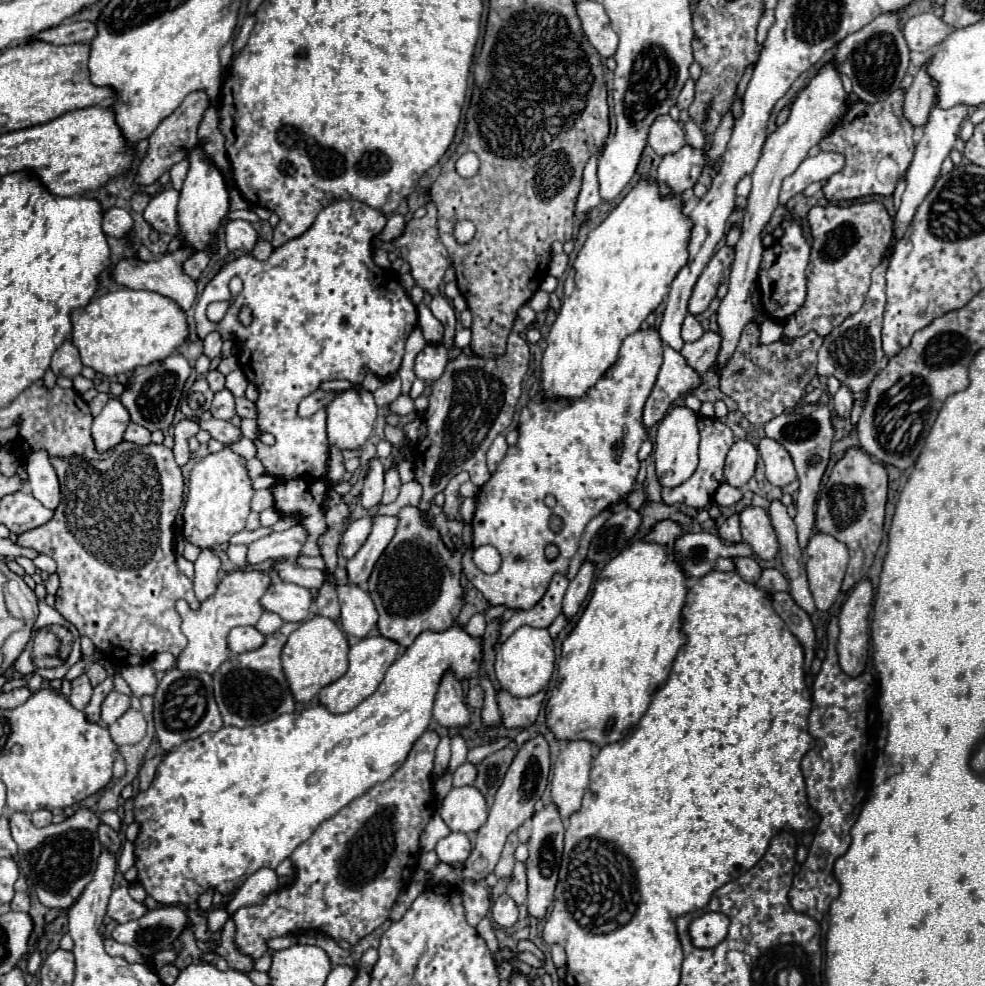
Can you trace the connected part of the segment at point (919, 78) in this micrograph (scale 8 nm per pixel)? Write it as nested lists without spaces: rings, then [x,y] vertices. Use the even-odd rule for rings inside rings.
[[[921,66],[919,74],[913,80],[913,86],[905,94],[903,102],[903,116],[917,128],[925,126],[929,120],[929,112],[933,108],[933,80],[929,80],[929,74],[925,72],[925,66]]]

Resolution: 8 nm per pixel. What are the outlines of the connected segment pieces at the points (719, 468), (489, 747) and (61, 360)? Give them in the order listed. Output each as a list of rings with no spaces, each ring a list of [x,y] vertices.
[[[699,416],[697,420],[697,426],[699,426],[699,434],[701,434],[701,442],[699,442],[699,466],[697,470],[693,472],[693,476],[683,482],[681,486],[675,486],[675,488],[663,488],[663,500],[665,504],[685,504],[685,506],[691,506],[691,508],[705,508],[711,500],[713,500],[713,494],[715,490],[719,488],[719,484],[723,482],[723,466],[725,466],[725,456],[729,452],[729,448],[733,446],[733,432],[727,424],[723,424],[721,420],[717,418],[703,418]]]
[[[508,737],[496,738],[493,741],[478,743],[472,747],[467,755],[467,761],[472,764],[479,764],[485,757],[496,752],[497,750],[503,749],[511,742]]]
[[[65,340],[61,344],[61,348],[57,348],[57,352],[53,354],[51,360],[51,370],[57,376],[67,376],[67,378],[75,378],[77,374],[81,374],[81,358],[79,358],[79,350],[73,346],[71,340]]]

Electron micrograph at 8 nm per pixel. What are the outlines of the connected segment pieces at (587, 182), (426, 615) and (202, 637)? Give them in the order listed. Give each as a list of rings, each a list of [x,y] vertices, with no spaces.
[[[601,150],[595,152],[585,166],[583,186],[581,186],[581,192],[579,192],[579,198],[577,198],[577,214],[585,214],[601,202],[599,182],[597,182],[597,160],[599,160],[599,156],[601,156]]]
[[[401,510],[399,512],[399,526],[397,534],[385,548],[383,556],[377,560],[371,576],[369,576],[369,596],[379,612],[379,632],[385,638],[397,640],[401,646],[413,644],[413,640],[423,632],[423,630],[445,630],[449,628],[455,618],[459,616],[465,600],[463,600],[463,586],[459,582],[461,578],[461,554],[465,552],[465,546],[459,550],[449,550],[443,540],[439,530],[433,524],[425,524],[423,512],[421,510]]]
[[[233,570],[217,586],[215,594],[201,602],[197,610],[191,610],[185,600],[177,602],[177,612],[181,614],[181,630],[189,640],[185,650],[177,656],[177,668],[183,672],[207,672],[213,674],[229,656],[227,634],[235,626],[253,626],[257,624],[263,608],[259,600],[271,586],[271,574],[261,570]]]

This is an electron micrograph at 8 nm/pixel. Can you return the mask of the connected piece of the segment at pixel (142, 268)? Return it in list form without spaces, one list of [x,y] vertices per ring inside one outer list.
[[[181,248],[177,250],[175,254],[167,254],[165,258],[161,260],[153,260],[153,262],[141,262],[141,260],[121,260],[117,266],[115,266],[115,280],[127,288],[133,288],[133,290],[151,290],[151,292],[157,292],[161,296],[169,296],[173,298],[183,310],[189,310],[195,302],[195,296],[197,296],[197,284],[193,278],[189,278],[185,272],[183,272],[183,262],[193,254],[195,250],[193,248]]]

